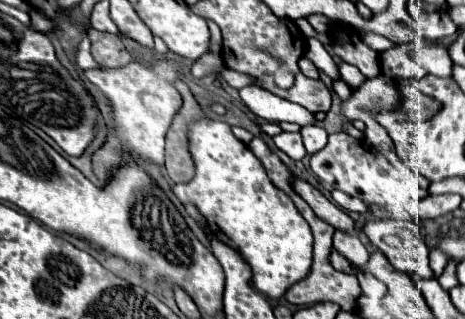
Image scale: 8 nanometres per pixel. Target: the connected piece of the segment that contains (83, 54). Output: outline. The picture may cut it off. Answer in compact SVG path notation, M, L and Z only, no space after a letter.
M86 31L83 32L83 36L78 46L76 53L76 63L82 69L104 69L102 65L98 65L90 53L91 45L90 40L86 34Z

